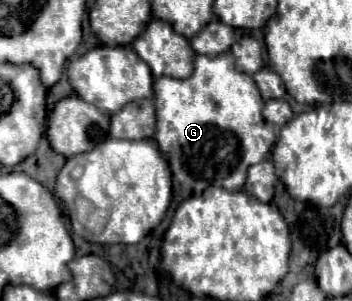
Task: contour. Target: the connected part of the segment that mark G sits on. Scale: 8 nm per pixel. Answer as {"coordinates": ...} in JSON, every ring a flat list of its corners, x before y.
{"coordinates":[[230,51,216,57,196,55,194,73,188,79,160,77,154,81,154,139,166,155,174,179,196,195,210,183,240,191,248,167,260,163,276,141,274,127,262,117,264,101,254,79,238,71,234,61]]}

